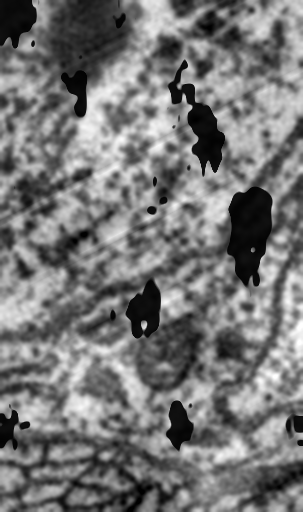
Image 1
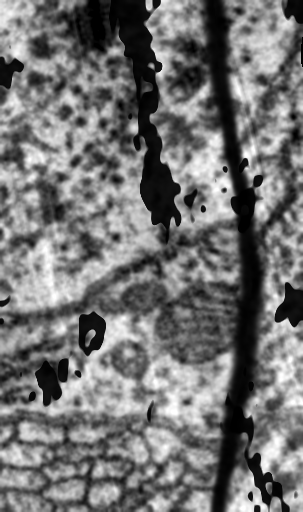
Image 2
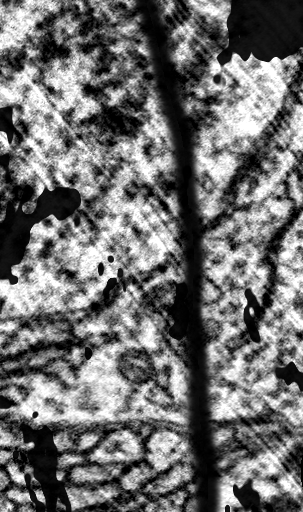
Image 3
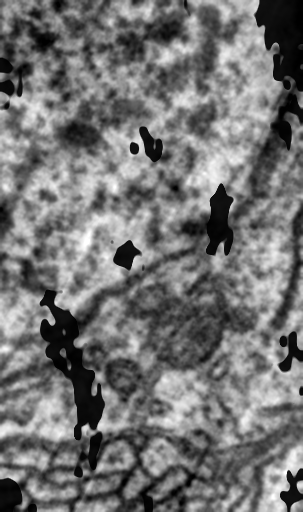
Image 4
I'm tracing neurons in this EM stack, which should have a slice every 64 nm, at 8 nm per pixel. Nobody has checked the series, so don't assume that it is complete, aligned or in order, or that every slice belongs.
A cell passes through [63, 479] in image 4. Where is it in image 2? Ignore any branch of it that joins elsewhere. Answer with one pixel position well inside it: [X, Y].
[69, 453]

